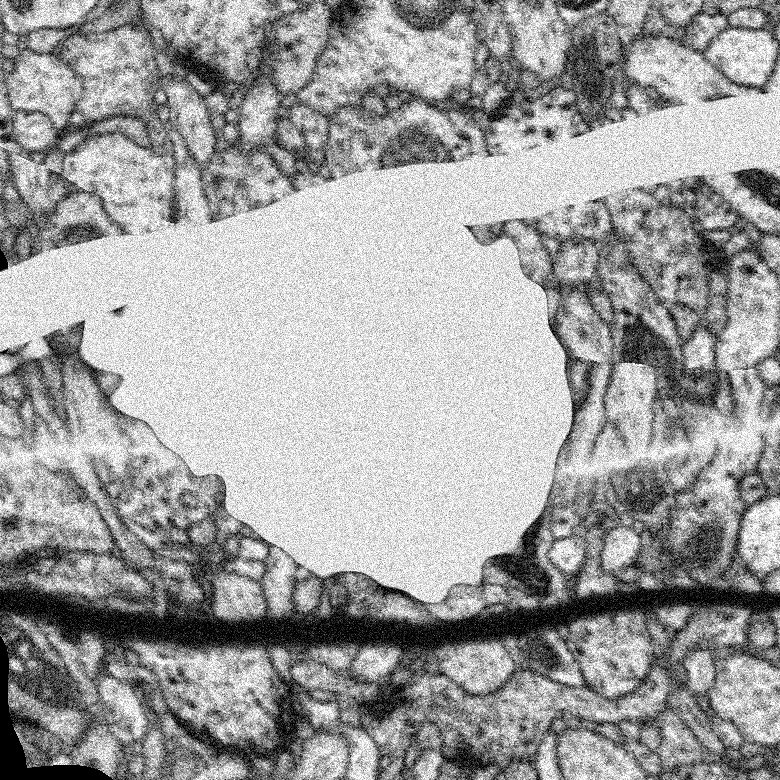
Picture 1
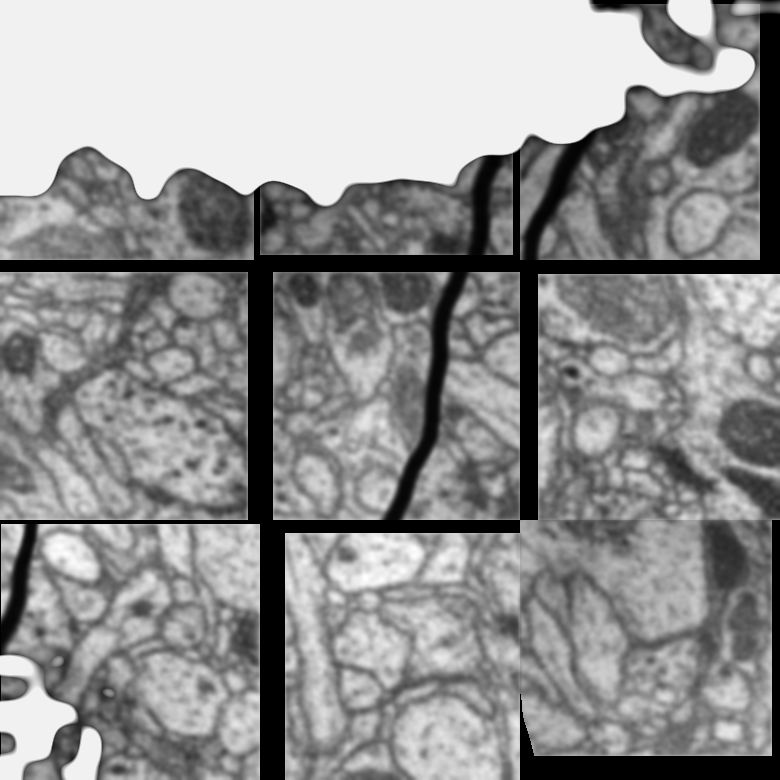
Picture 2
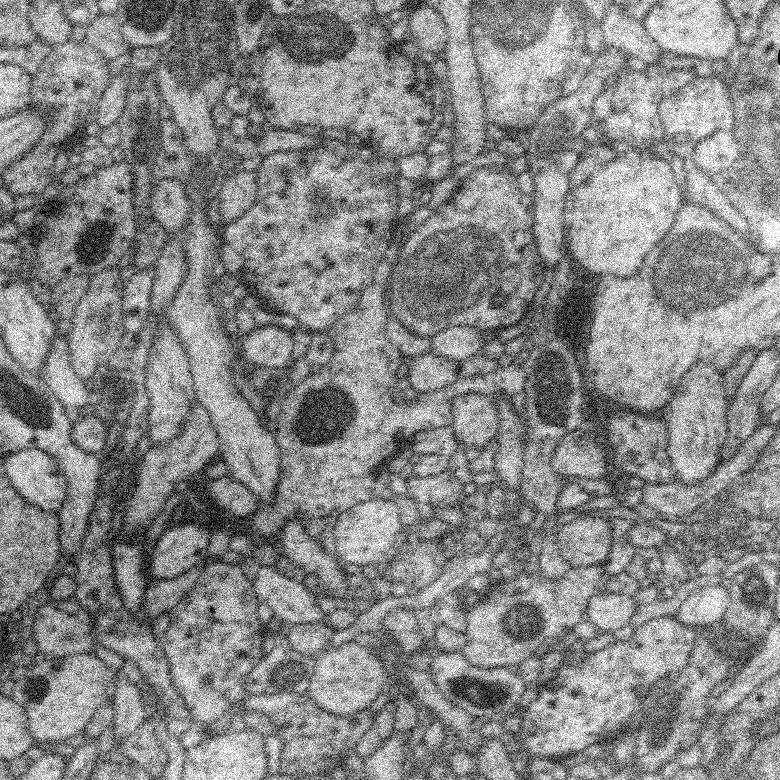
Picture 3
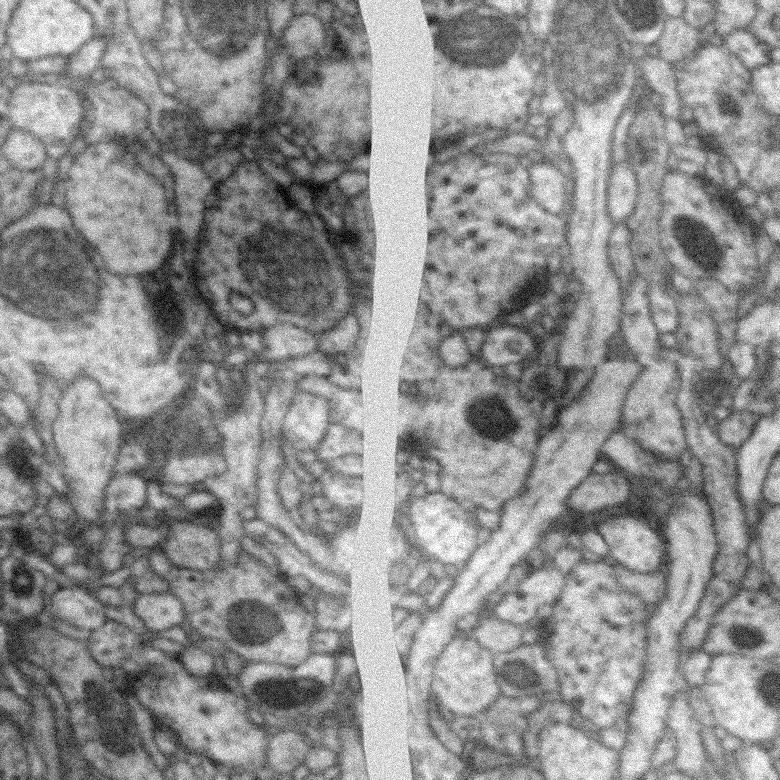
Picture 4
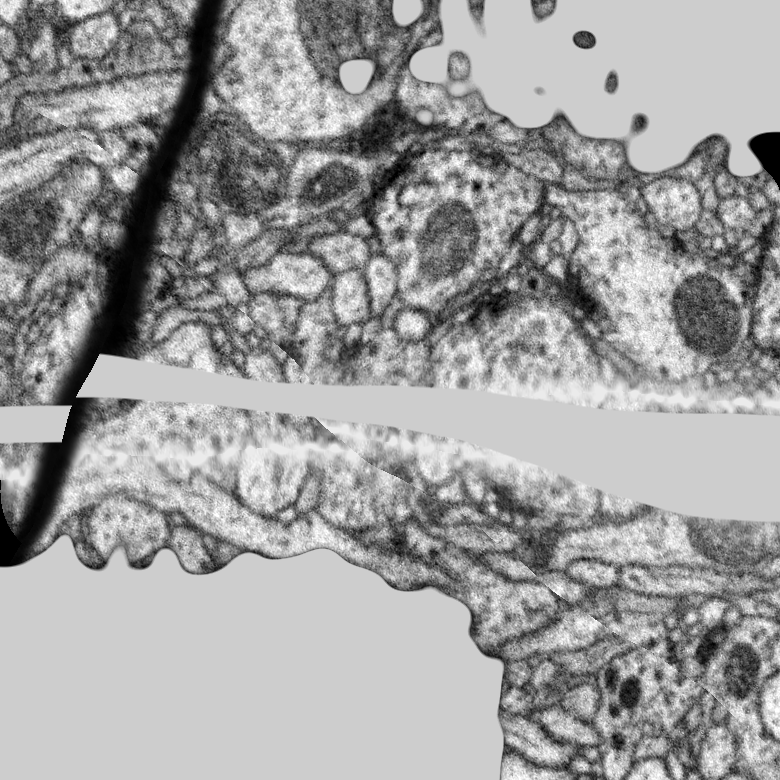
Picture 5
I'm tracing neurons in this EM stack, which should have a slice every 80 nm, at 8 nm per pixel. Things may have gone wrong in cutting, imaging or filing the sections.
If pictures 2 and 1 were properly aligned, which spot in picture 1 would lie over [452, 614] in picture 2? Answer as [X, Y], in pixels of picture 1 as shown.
[121, 52]

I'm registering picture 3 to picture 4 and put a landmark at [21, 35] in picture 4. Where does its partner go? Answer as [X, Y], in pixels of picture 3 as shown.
[719, 34]

